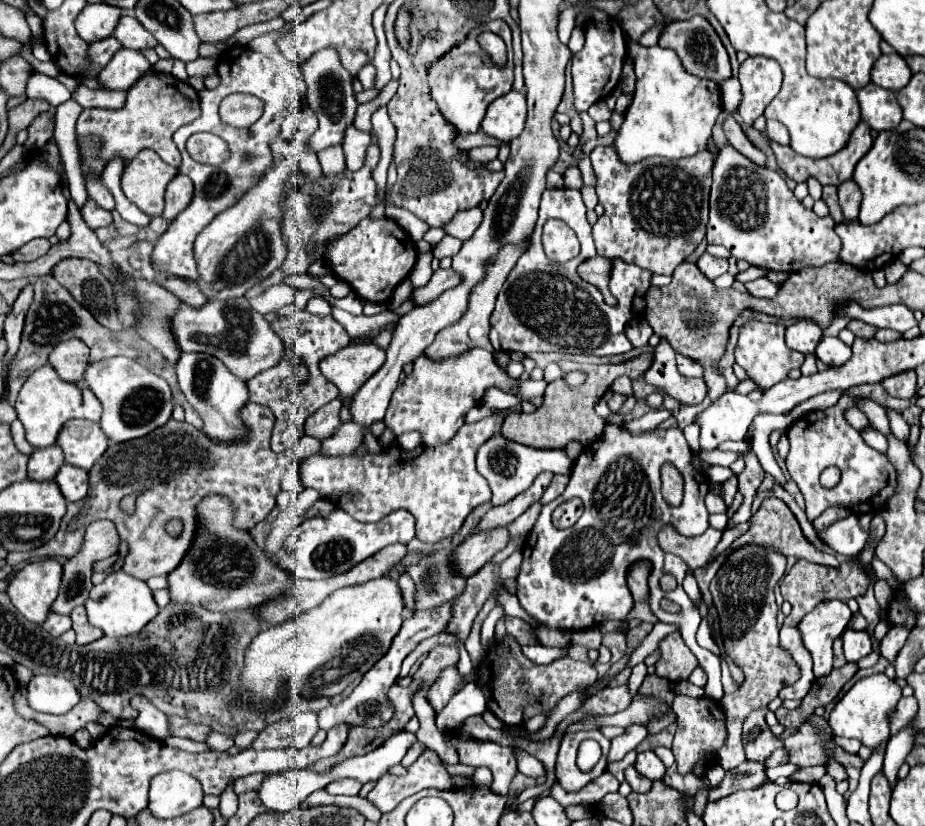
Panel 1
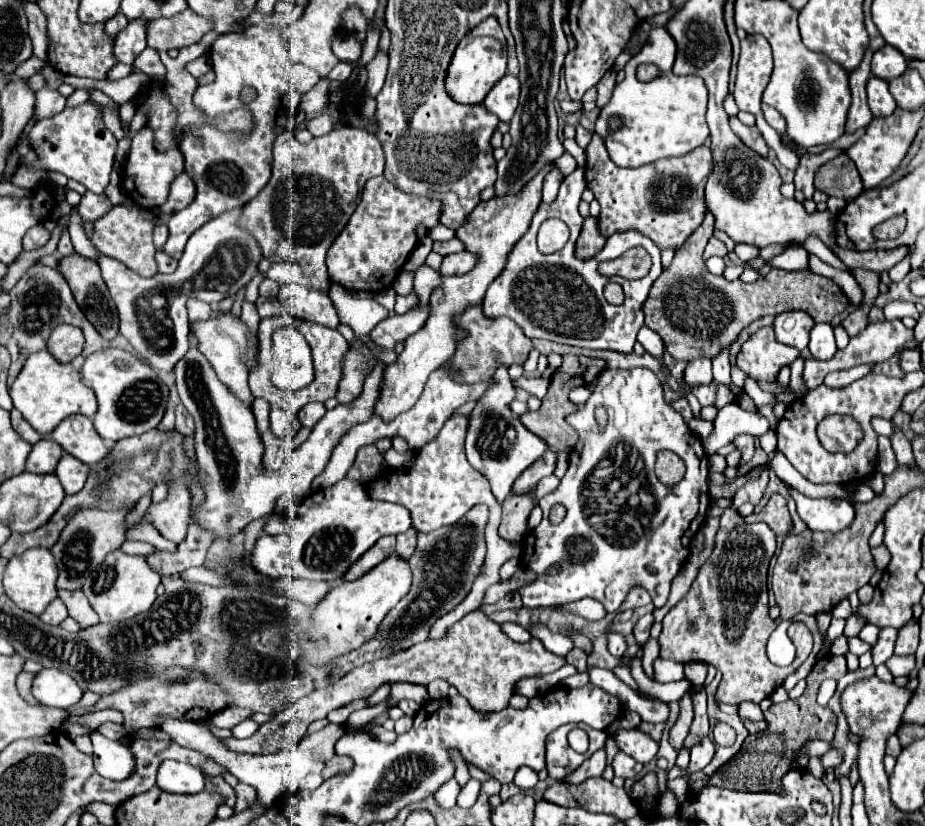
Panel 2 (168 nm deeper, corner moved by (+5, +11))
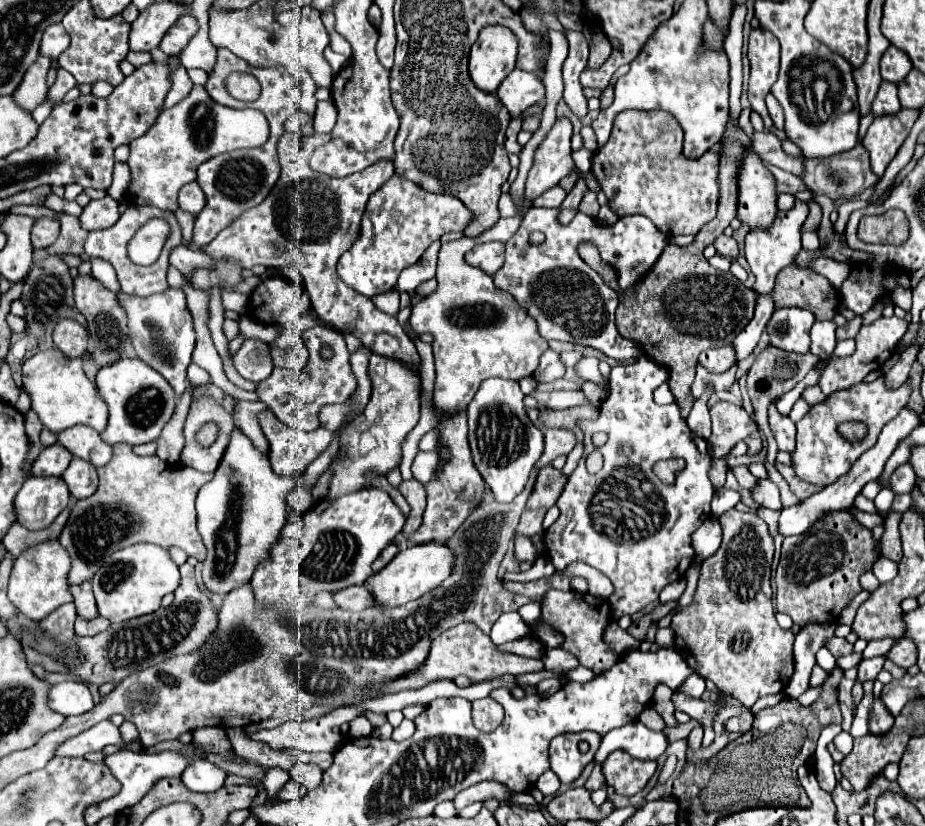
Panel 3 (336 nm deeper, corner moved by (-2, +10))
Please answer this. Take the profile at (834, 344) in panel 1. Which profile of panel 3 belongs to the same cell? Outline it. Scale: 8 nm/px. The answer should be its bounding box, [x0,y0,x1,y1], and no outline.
[810,321,836,359]

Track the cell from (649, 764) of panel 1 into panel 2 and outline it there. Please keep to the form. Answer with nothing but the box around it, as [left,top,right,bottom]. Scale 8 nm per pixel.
[615,730,659,764]

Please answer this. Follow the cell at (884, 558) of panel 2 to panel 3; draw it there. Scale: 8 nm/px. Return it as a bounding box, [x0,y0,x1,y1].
[882,511,902,563]

